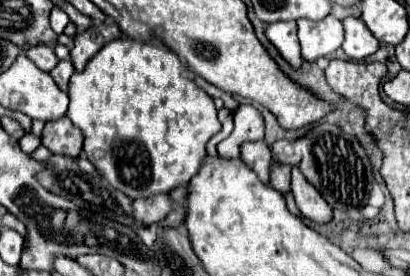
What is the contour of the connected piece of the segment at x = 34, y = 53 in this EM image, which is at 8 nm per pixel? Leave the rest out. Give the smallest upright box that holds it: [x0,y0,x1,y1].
[26,45,58,71]

